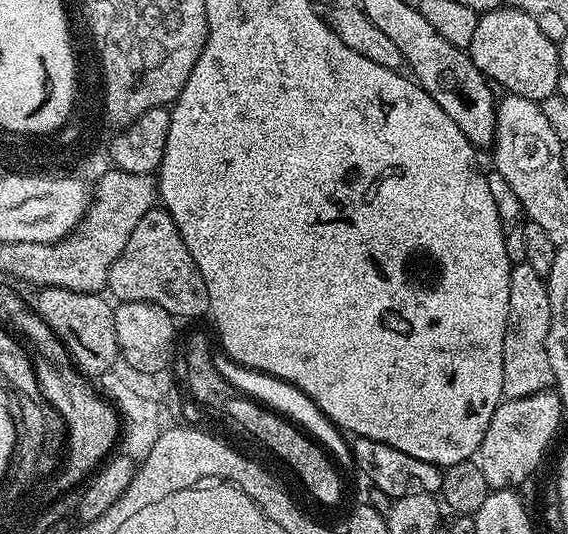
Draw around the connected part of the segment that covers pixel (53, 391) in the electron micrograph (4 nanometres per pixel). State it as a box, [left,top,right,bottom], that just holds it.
[34,360,121,487]

